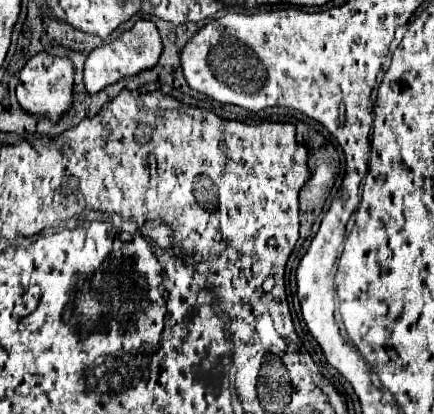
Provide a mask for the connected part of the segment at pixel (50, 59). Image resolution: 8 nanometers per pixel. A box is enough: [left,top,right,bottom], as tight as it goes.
[16,52,74,120]

